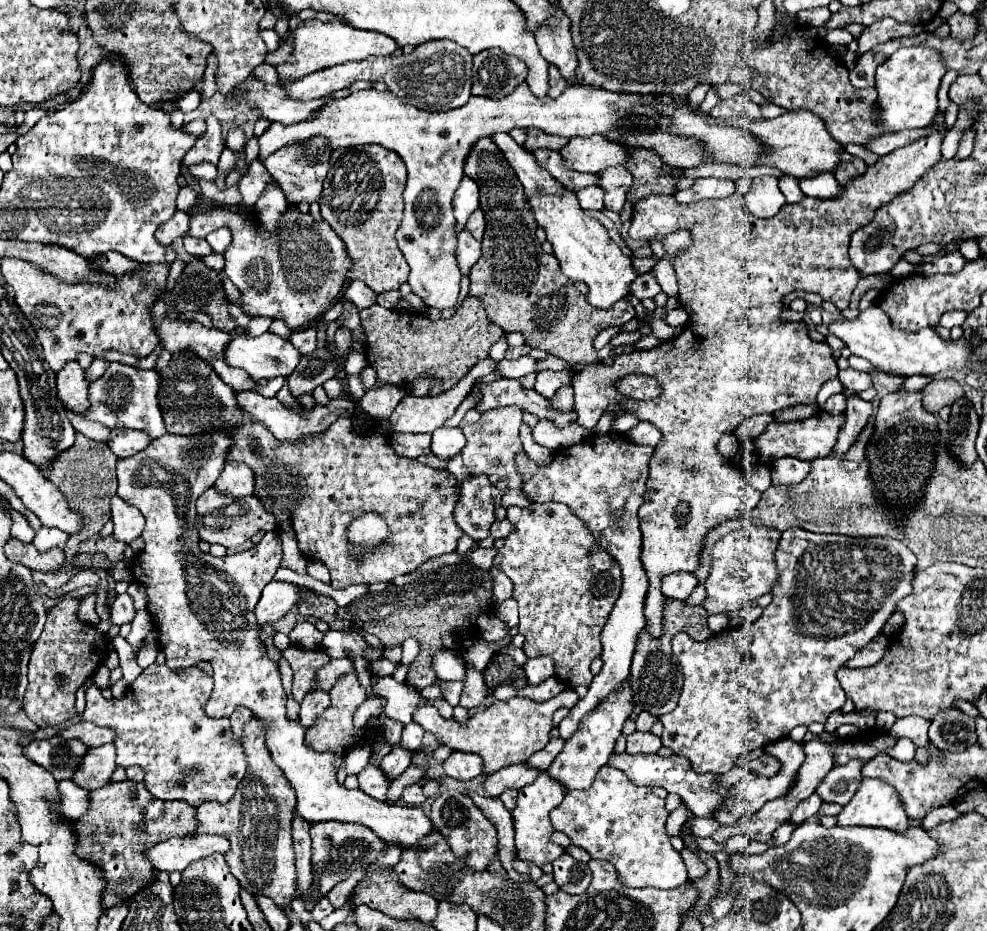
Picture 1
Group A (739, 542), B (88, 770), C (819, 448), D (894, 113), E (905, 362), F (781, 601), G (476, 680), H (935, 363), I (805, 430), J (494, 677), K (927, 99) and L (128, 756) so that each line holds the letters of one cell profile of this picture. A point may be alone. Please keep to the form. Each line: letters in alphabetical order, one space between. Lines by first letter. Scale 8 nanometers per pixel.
A
B
C I
D K
E H
F
G
J
L

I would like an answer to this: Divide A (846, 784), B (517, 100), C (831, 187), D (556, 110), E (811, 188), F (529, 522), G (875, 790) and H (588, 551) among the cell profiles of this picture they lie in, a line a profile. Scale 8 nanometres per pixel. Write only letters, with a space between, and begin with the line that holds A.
A
B D
C E
F H
G

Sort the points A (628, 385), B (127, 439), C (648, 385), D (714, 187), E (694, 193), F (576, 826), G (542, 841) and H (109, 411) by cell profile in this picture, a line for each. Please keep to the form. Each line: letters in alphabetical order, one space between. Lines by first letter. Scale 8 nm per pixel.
A C
B
D E
F
G
H

